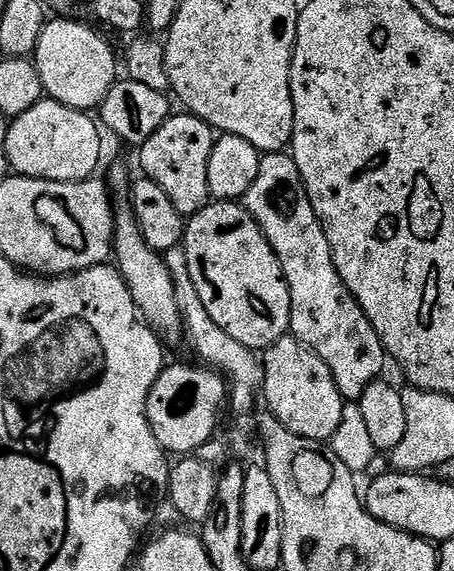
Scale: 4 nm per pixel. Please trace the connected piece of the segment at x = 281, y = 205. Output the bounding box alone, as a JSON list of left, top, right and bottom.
[244,152,388,402]

